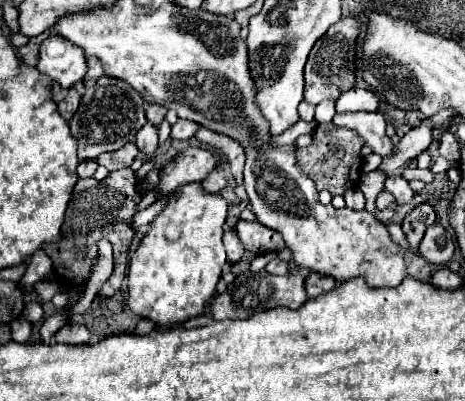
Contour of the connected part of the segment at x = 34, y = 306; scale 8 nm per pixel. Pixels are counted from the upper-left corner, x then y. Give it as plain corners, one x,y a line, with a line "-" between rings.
26,303
26,307
24,307
24,313
22,313
30,323
36,323
36,321
40,321
42,319
42,315
44,315
44,311
42,311
42,305
40,303

